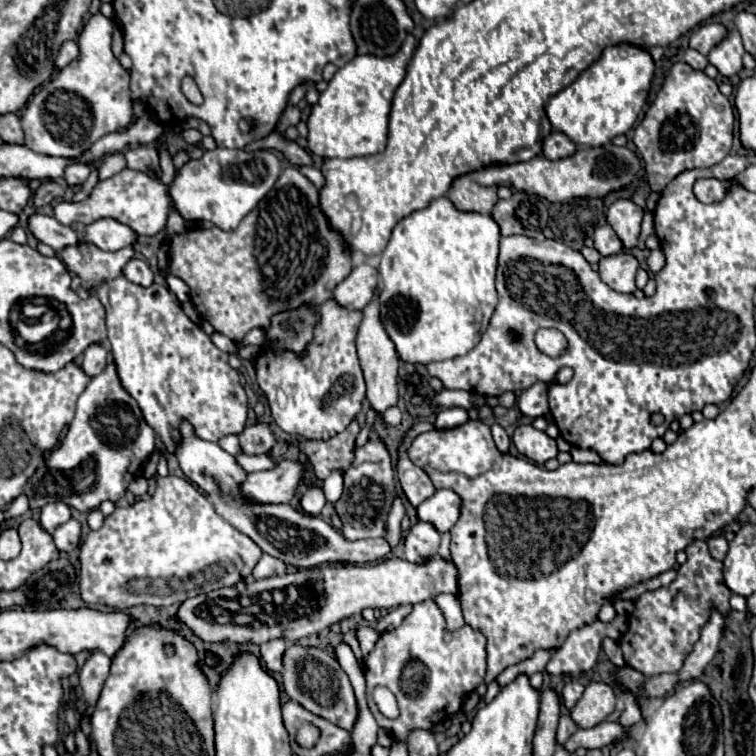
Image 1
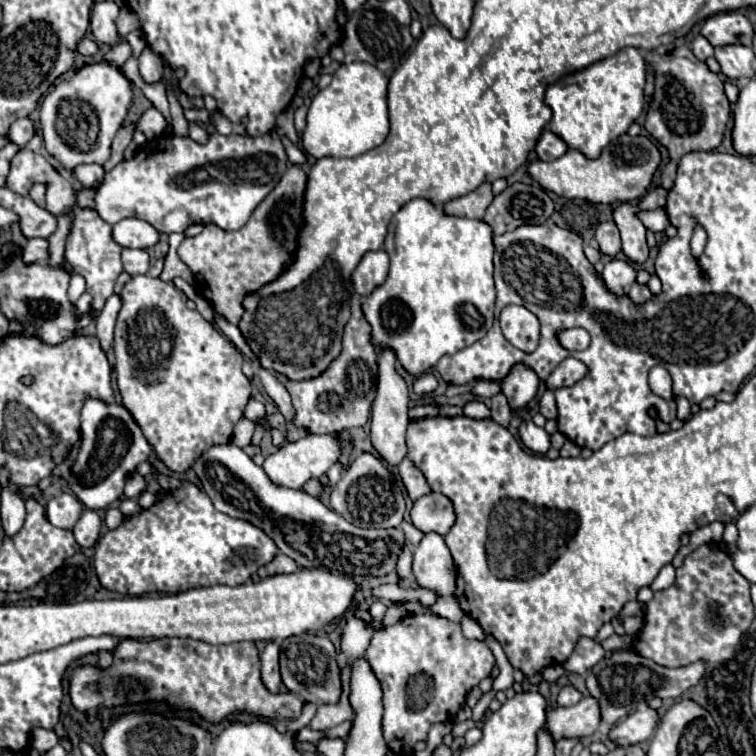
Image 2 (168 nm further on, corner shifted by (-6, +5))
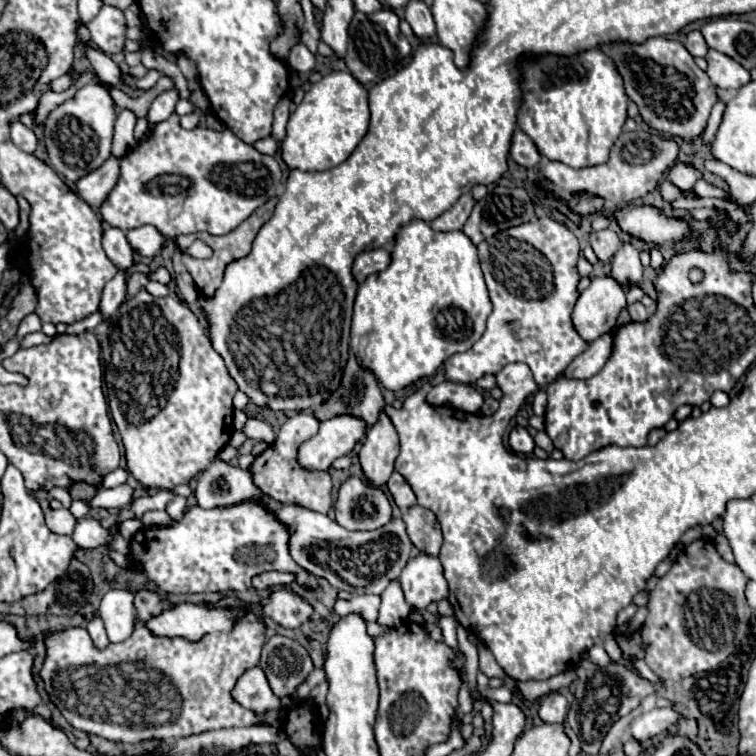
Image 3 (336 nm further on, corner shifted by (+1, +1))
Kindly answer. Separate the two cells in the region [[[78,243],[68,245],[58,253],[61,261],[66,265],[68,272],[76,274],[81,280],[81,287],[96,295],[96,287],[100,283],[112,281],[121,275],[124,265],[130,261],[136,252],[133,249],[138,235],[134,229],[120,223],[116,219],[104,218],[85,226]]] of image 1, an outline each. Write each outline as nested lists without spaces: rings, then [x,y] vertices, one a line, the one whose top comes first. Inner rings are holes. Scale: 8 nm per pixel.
[[[104,218],[85,226],[83,237],[102,251],[116,252],[133,247],[138,235],[134,229],[116,219]]]
[[[83,235],[78,243],[68,245],[58,253],[68,272],[76,274],[81,280],[81,287],[96,295],[96,287],[100,283],[112,281],[121,275],[124,265],[130,261],[136,252],[133,247],[125,247],[116,252],[102,251],[94,246]]]

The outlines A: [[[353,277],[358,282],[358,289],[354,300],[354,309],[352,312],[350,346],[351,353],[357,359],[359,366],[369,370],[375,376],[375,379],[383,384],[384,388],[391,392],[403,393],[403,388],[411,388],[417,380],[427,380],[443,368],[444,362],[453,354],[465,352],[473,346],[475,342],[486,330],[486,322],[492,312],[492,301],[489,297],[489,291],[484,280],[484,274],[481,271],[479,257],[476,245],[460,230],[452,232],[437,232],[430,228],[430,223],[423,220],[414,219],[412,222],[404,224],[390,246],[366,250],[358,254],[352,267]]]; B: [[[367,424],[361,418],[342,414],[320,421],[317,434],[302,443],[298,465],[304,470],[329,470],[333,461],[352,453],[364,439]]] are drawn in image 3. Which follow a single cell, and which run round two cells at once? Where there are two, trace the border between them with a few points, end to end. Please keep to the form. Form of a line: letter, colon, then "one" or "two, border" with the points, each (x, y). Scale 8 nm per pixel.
A: two, border (389, 246), (391, 261), (388, 265), (376, 273), (371, 273), (358, 285)
B: one

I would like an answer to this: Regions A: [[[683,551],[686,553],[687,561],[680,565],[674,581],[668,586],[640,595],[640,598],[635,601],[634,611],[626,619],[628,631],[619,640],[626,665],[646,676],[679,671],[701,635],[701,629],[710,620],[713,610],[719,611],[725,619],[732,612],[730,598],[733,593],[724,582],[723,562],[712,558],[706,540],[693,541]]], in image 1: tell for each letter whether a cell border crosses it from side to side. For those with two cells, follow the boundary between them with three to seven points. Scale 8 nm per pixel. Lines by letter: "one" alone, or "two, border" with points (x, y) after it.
A: one

